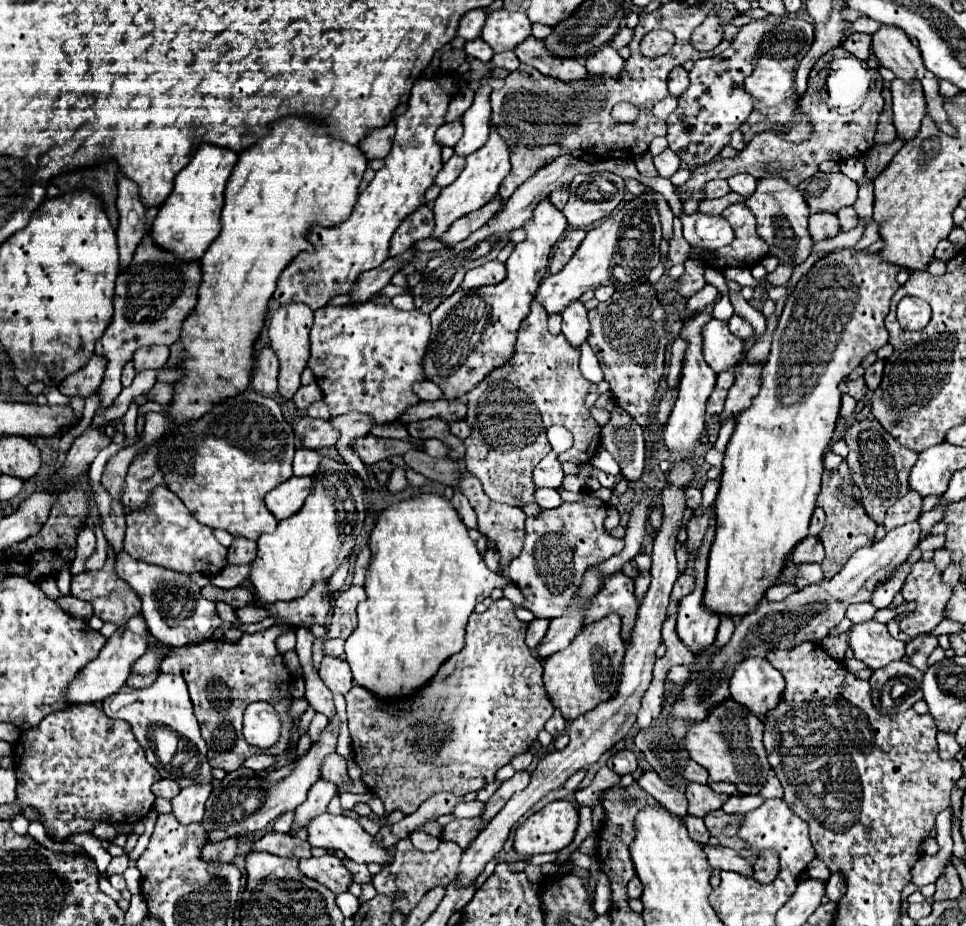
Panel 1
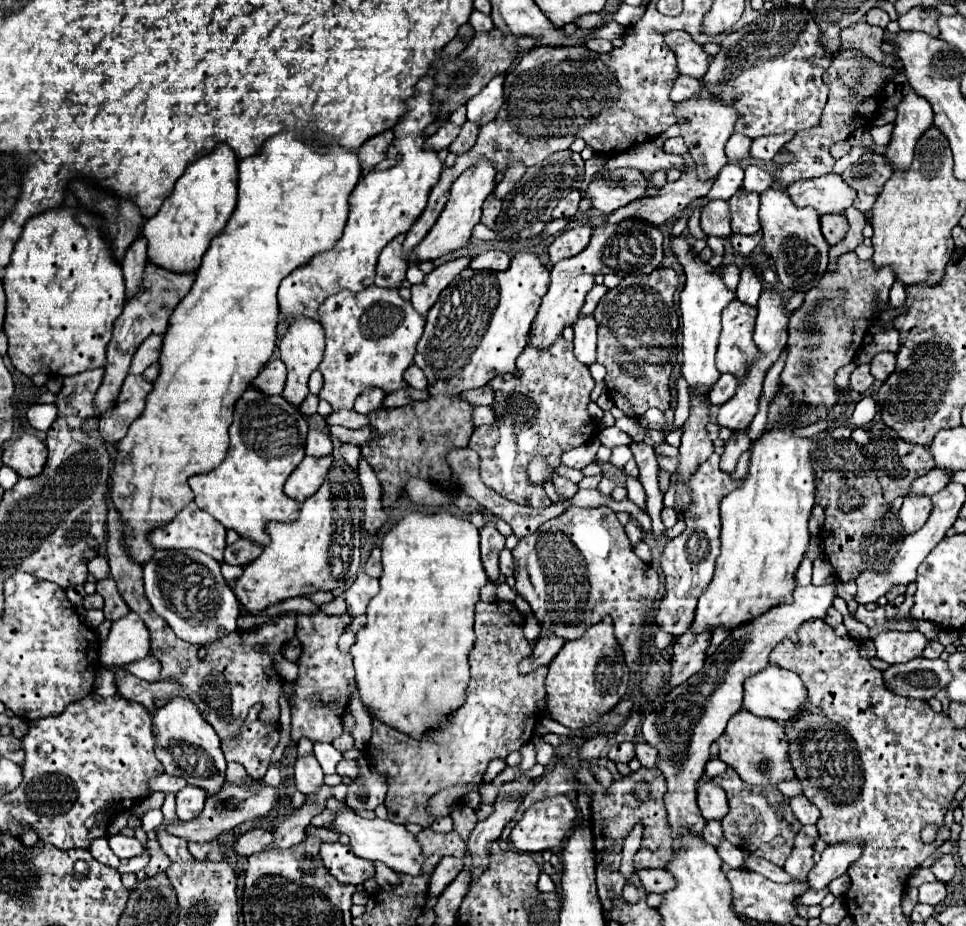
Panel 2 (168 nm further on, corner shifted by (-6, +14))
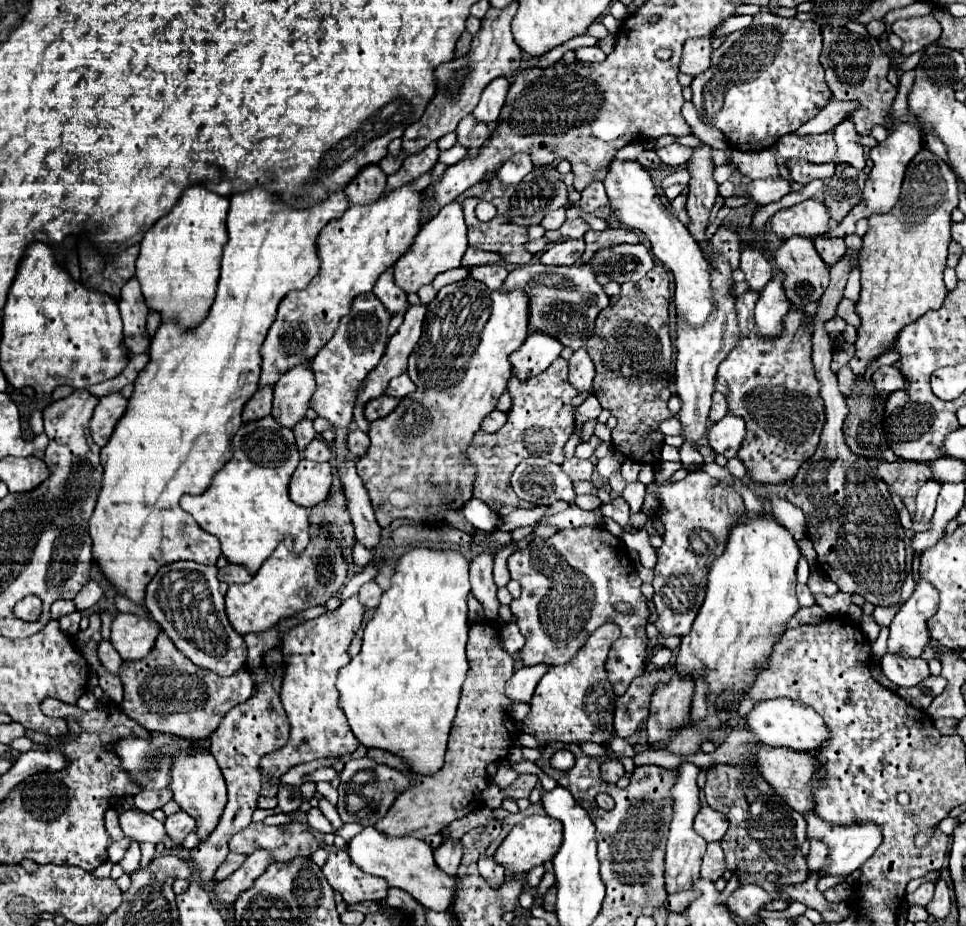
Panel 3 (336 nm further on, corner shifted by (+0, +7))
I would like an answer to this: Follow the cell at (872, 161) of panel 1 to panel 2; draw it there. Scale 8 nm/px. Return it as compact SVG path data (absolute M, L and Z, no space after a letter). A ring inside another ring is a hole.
M865 152L859 158L859 162L855 162L843 172L843 180L857 190L857 200L853 202L853 206L859 208L861 212L869 210L875 204L885 180L889 180L887 176L891 174L893 174L893 166L891 162L887 162L885 154Z

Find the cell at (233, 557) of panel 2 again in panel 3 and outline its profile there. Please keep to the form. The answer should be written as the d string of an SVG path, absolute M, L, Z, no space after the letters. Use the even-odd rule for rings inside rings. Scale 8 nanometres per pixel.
M225 565L221 571L219 571L219 579L229 583L229 585L241 585L241 583L247 583L251 579L251 575L247 573L245 567L239 567L239 565Z

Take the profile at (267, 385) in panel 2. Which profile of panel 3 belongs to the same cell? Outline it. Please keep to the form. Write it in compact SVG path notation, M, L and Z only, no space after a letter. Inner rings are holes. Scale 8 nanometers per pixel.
M271 387L259 389L243 409L243 423L249 423L251 419L263 419L265 415L269 415L271 413L271 399L273 399Z

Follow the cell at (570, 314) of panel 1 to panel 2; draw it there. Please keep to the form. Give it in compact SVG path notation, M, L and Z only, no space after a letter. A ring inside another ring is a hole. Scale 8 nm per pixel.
M579 316L575 320L575 356L583 364L595 362L595 344L597 344L597 324L593 316Z

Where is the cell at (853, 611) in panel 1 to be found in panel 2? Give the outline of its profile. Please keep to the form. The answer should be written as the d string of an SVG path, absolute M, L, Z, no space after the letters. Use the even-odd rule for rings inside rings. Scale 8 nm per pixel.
M843 582L837 590L839 590L839 592L837 592L837 596L841 596L845 602L849 602L849 600L855 600L857 584L855 584L855 582Z

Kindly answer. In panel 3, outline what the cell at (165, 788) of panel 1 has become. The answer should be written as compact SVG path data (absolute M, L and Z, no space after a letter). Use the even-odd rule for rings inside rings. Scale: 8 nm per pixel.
M163 789L163 791L139 791L133 797L133 807L149 815L155 809L161 809L171 799L173 799L173 791L169 791L169 789Z

